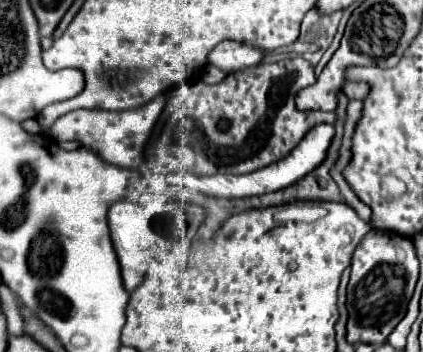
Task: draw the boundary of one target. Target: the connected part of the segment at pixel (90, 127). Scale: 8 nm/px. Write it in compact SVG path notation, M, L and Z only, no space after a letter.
M166 94L156 96L152 102L136 108L136 110L124 110L124 114L108 114L102 110L74 110L58 118L58 122L52 126L50 134L54 140L74 140L82 148L92 150L98 154L104 162L120 166L120 168L132 168L138 170L142 164L142 146L152 132L162 108L166 104Z

